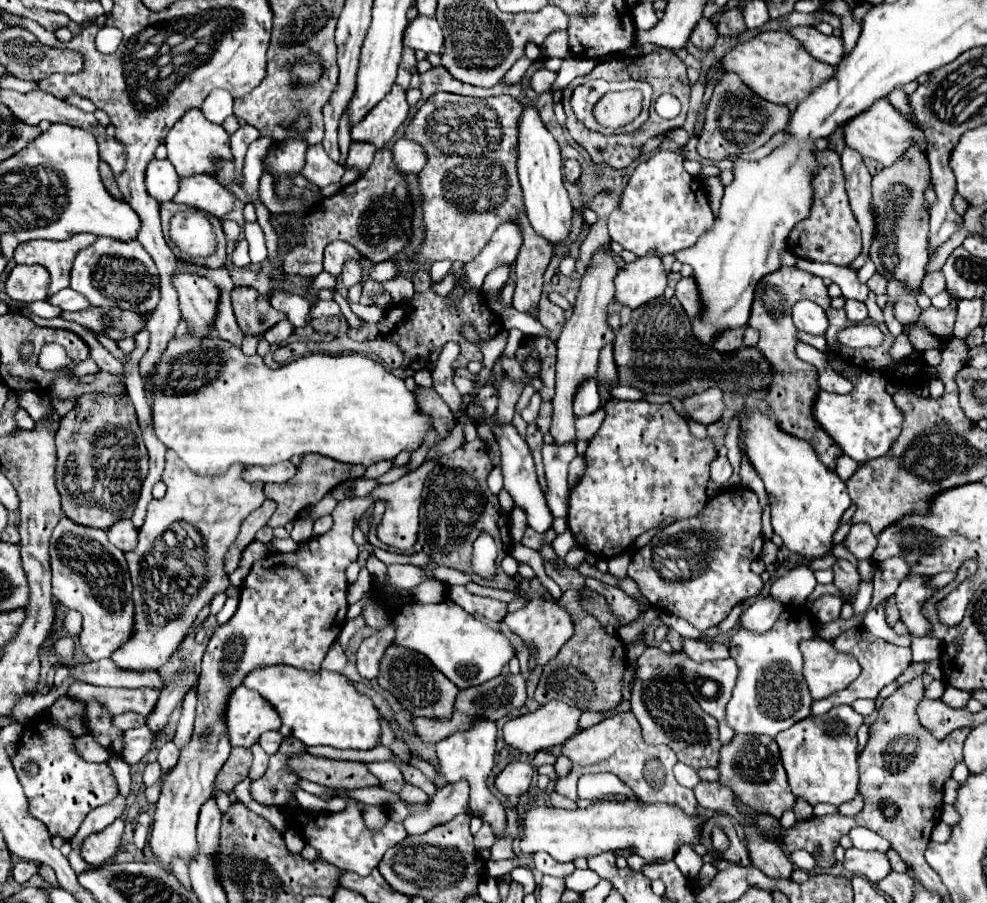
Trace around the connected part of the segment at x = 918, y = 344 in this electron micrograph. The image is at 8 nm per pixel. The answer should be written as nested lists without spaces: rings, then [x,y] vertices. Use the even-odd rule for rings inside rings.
[[[904,327],[903,332],[908,335],[910,343],[914,345],[914,351],[926,351],[932,347],[938,347],[938,339],[934,339],[924,327]]]

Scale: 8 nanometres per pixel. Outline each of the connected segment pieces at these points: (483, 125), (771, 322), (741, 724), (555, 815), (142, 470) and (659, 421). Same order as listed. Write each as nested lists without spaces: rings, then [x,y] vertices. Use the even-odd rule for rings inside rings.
[[[436,93],[420,107],[404,137],[418,141],[428,151],[428,165],[420,171],[426,223],[426,241],[420,257],[426,263],[440,259],[472,261],[502,221],[518,221],[524,245],[514,263],[516,309],[530,313],[538,307],[544,283],[542,277],[554,247],[534,233],[524,213],[516,175],[516,127],[520,123],[520,111],[522,105],[510,95],[476,99]]]
[[[782,267],[776,273],[766,275],[758,287],[756,287],[756,295],[754,295],[754,307],[752,307],[752,315],[748,325],[760,331],[760,343],[758,349],[762,351],[762,355],[768,359],[768,363],[772,363],[772,371],[776,371],[776,379],[772,381],[772,387],[768,389],[766,401],[774,413],[774,421],[776,425],[788,433],[788,435],[796,435],[798,439],[808,441],[818,459],[830,469],[836,469],[836,459],[840,455],[844,455],[840,451],[840,447],[836,447],[836,443],[832,443],[832,437],[816,423],[816,419],[812,419],[812,399],[816,399],[816,393],[820,391],[818,387],[818,369],[810,363],[804,363],[796,357],[794,347],[798,343],[796,339],[796,327],[792,325],[792,305],[796,301],[802,299],[810,299],[822,307],[830,307],[830,297],[828,297],[828,289],[824,285],[824,281],[808,271],[802,271],[798,267]]]
[[[786,607],[774,627],[762,635],[736,627],[730,641],[730,657],[738,663],[738,679],[728,701],[728,725],[744,735],[770,735],[790,729],[794,723],[810,717],[812,695],[802,675],[800,641],[818,637],[816,619],[806,607]]]
[[[594,801],[586,809],[556,809],[556,807],[532,807],[524,813],[522,823],[522,853],[534,855],[538,851],[550,853],[558,863],[572,863],[578,857],[594,857],[600,853],[616,853],[630,849],[634,855],[646,859],[646,863],[666,863],[672,861],[682,845],[702,843],[704,827],[708,817],[704,813],[684,815],[672,805],[644,805],[640,801]]]
[[[82,395],[76,407],[62,417],[56,433],[56,447],[56,489],[68,519],[84,527],[108,529],[112,523],[132,517],[140,487],[148,475],[148,459],[134,405],[128,395]]]
[[[610,399],[606,405],[606,419],[584,453],[586,471],[568,497],[568,527],[578,547],[596,557],[610,559],[624,553],[644,531],[658,527],[664,517],[672,515],[686,519],[698,515],[700,507],[706,503],[706,483],[714,457],[716,449],[710,437],[702,443],[694,441],[686,419],[682,419],[672,405]]]

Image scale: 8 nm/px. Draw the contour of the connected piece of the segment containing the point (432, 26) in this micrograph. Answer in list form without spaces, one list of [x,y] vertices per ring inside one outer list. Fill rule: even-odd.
[[[418,15],[412,23],[408,23],[408,29],[404,31],[404,45],[412,47],[412,49],[420,49],[424,53],[442,55],[444,53],[444,35],[440,31],[438,21]]]

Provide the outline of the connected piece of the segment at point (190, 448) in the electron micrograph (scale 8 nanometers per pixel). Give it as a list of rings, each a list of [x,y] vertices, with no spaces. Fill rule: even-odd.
[[[186,335],[184,339],[172,339],[164,359],[160,361],[158,369],[150,375],[150,383],[154,387],[154,429],[158,439],[167,447],[166,459],[168,457],[178,457],[184,465],[188,465],[194,473],[198,475],[220,475],[228,471],[230,465],[242,463],[242,465],[274,465],[280,461],[288,461],[292,455],[306,455],[306,453],[320,453],[324,457],[332,457],[340,463],[348,465],[364,465],[370,467],[372,463],[378,461],[392,461],[396,459],[398,453],[402,451],[416,451],[426,439],[426,433],[432,429],[432,417],[424,415],[416,403],[416,397],[412,391],[406,389],[404,381],[394,377],[390,371],[384,369],[382,363],[360,355],[360,353],[350,353],[350,355],[324,355],[324,353],[312,353],[306,357],[300,357],[288,365],[282,365],[278,369],[270,369],[264,365],[262,357],[252,355],[246,357],[238,347],[222,341],[220,337],[210,337],[210,339],[194,339]]]

